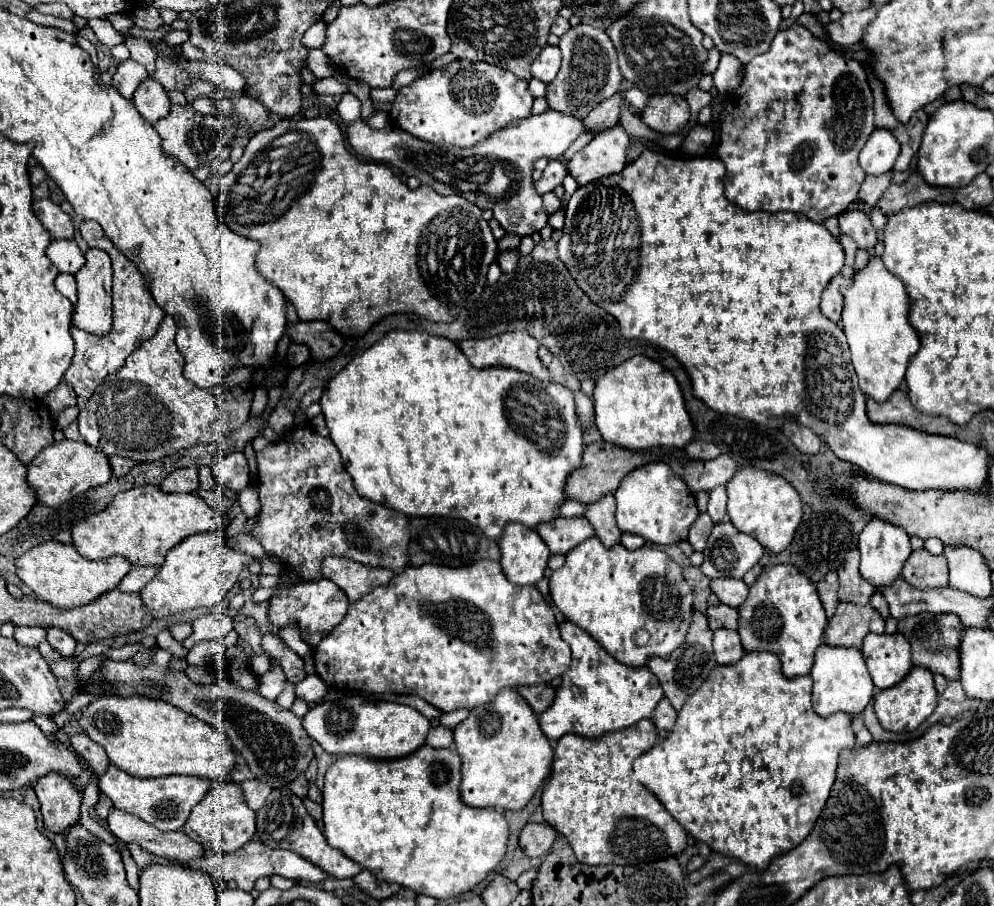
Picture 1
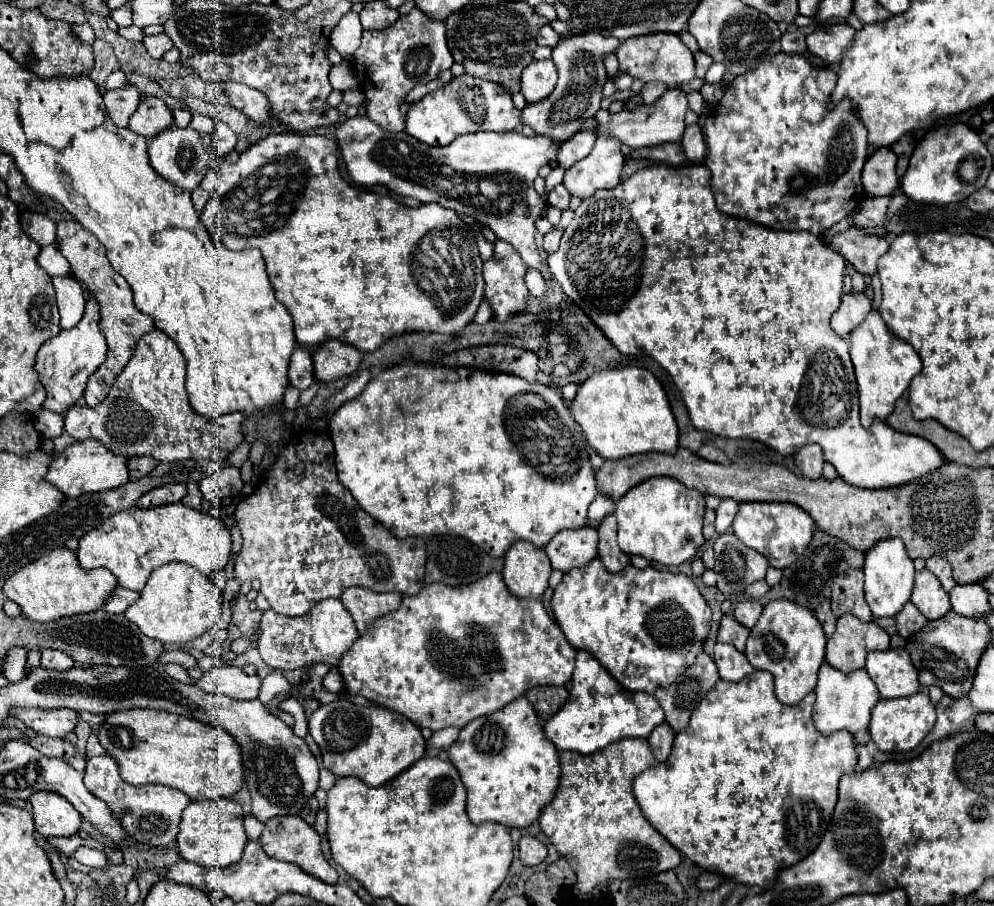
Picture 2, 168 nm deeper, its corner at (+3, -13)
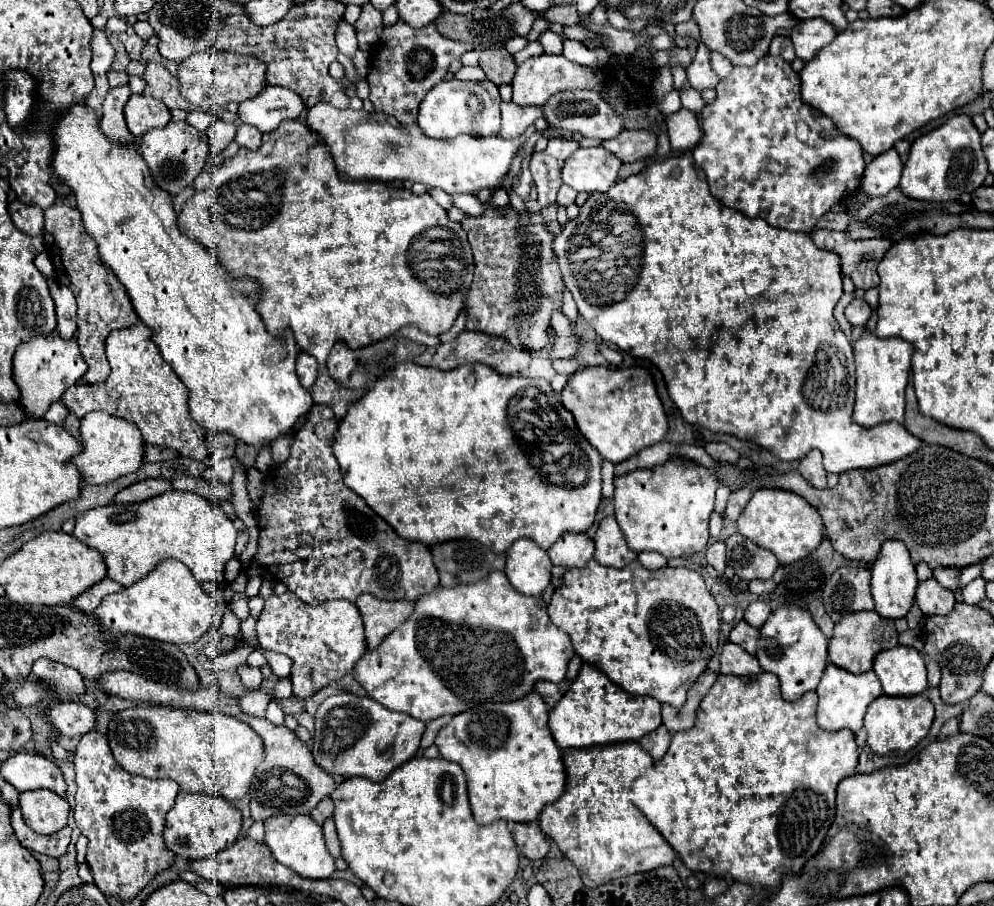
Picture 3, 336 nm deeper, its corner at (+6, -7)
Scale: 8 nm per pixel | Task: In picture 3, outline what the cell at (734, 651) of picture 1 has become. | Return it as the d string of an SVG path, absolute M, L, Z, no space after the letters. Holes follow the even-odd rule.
M726 643L720 655L720 673L750 677L762 673L762 667L758 665L758 659L754 655L746 653L742 647L734 643Z

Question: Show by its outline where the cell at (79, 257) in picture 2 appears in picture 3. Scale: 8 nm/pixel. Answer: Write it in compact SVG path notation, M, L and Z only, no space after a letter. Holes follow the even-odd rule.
M56 203L48 209L44 209L44 219L46 219L46 225L44 225L42 237L44 237L44 247L50 253L50 259L54 263L54 277L58 283L62 283L62 277L66 277L64 283L68 289L72 289L76 303L78 303L76 341L78 341L78 347L82 349L84 361L88 363L84 381L100 383L110 373L110 365L108 365L106 353L104 353L104 339L116 329L136 325L138 315L132 307L132 301L130 301L124 285L120 285L114 271L102 263L98 245L86 233L86 229L82 225L82 215L78 213L78 209Z

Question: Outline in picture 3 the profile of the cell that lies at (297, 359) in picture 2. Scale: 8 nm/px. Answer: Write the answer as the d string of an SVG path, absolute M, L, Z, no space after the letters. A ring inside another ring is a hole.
M302 351L302 353L298 355L298 359L296 359L296 373L298 373L298 377L300 377L300 383L302 383L306 389L310 389L310 387L314 385L316 377L318 377L318 363L314 361L312 355L308 355L308 353Z

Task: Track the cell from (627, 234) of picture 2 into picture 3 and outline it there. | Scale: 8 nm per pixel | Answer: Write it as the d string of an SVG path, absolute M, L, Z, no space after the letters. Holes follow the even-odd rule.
M690 153L668 157L662 161L654 161L642 173L628 177L626 181L614 183L606 193L592 193L588 201L580 207L580 215L562 229L554 239L554 253L558 255L560 271L564 273L566 289L572 293L580 315L594 327L594 331L602 337L602 341L616 345L622 351L628 351L634 357L652 361L660 373L664 375L668 395L674 405L680 409L684 421L700 423L702 427L714 433L728 433L742 441L752 441L782 461L796 461L806 457L812 449L820 449L824 455L824 469L828 473L844 473L850 469L872 469L878 465L886 465L890 461L898 461L906 455L912 455L922 441L908 433L904 425L896 421L888 421L876 425L872 429L864 429L852 423L852 407L854 407L854 353L840 331L838 321L834 319L834 307L842 297L842 273L840 273L840 257L830 251L818 249L810 235L792 233L786 229L778 229L768 225L760 217L746 217L740 211L734 211L722 205L708 191L706 175L696 169Z

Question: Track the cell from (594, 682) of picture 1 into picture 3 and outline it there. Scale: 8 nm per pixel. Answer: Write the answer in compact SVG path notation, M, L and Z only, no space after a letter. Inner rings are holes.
M584 663L576 681L570 685L572 689L558 701L558 705L550 711L550 731L556 739L556 743L562 749L570 747L592 747L592 745L604 745L604 743L626 743L626 741L640 741L642 735L652 733L660 727L660 703L652 697L634 697L628 695L624 689L614 685L600 669L594 665Z

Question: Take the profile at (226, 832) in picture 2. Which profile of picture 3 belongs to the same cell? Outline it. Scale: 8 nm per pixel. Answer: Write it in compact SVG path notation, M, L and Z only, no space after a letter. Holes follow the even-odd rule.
M180 791L176 797L176 805L166 815L164 843L178 857L206 859L230 847L238 839L240 829L242 829L242 815L226 799L216 795L196 795L196 793L192 795Z

